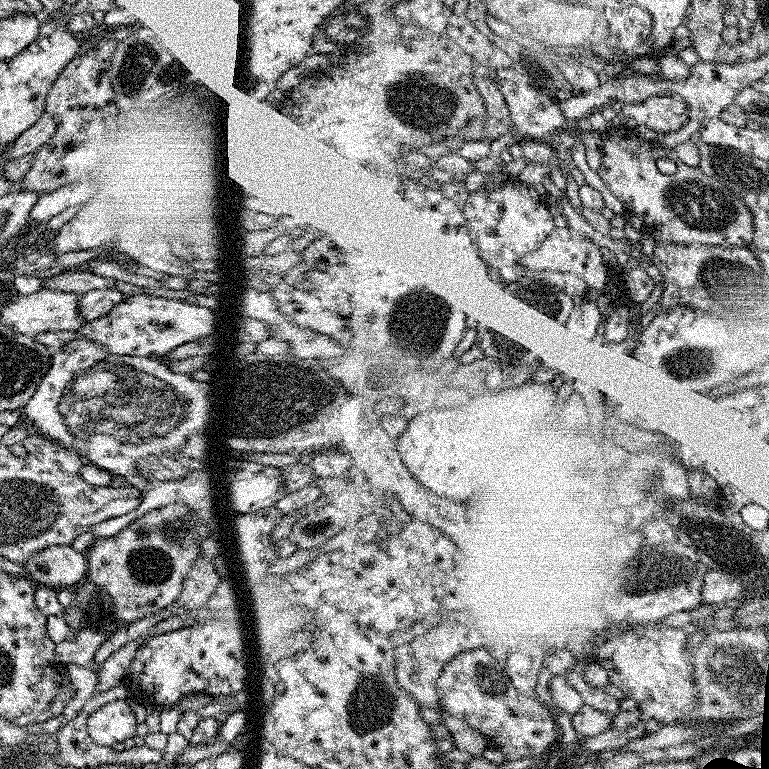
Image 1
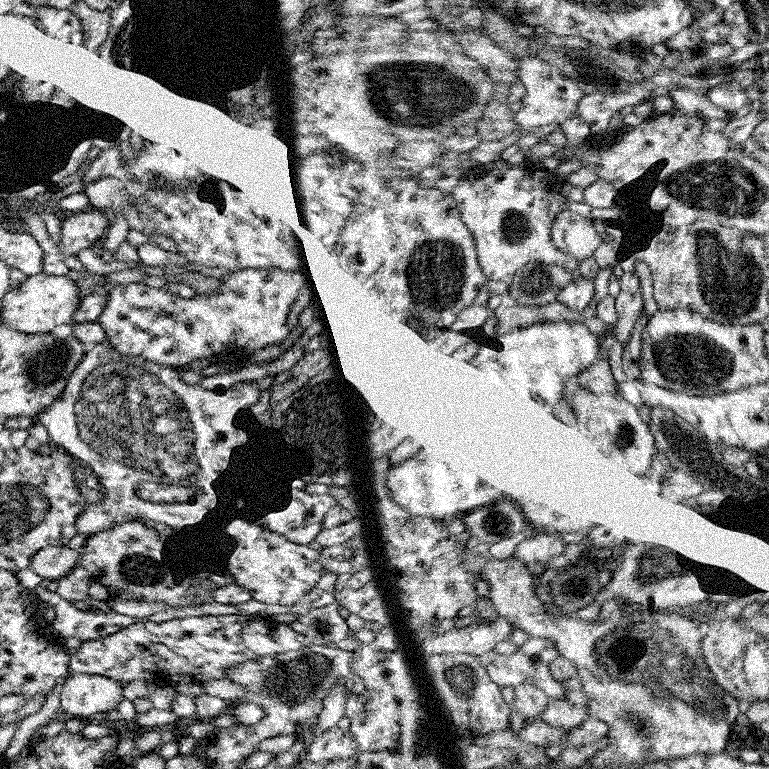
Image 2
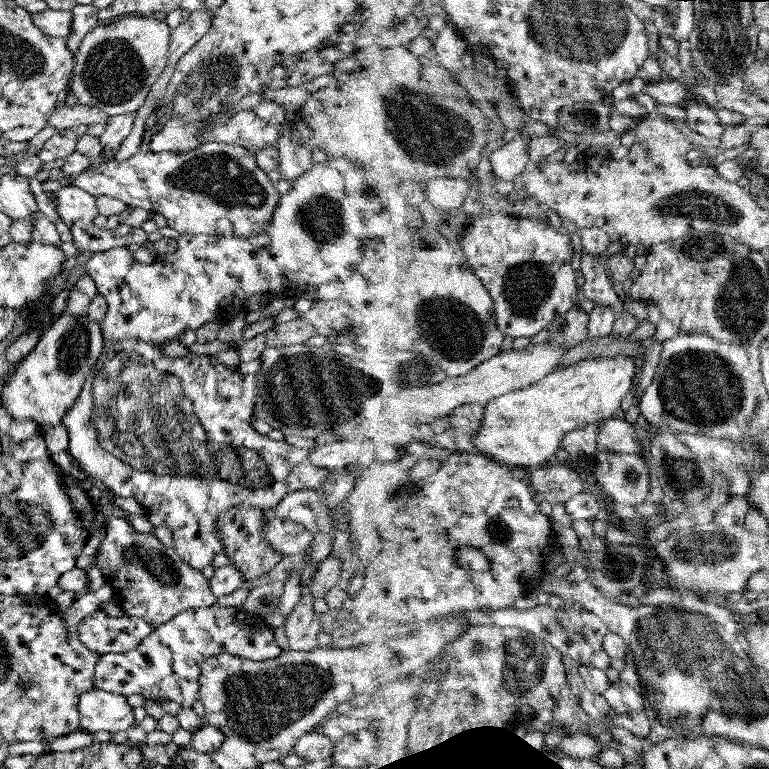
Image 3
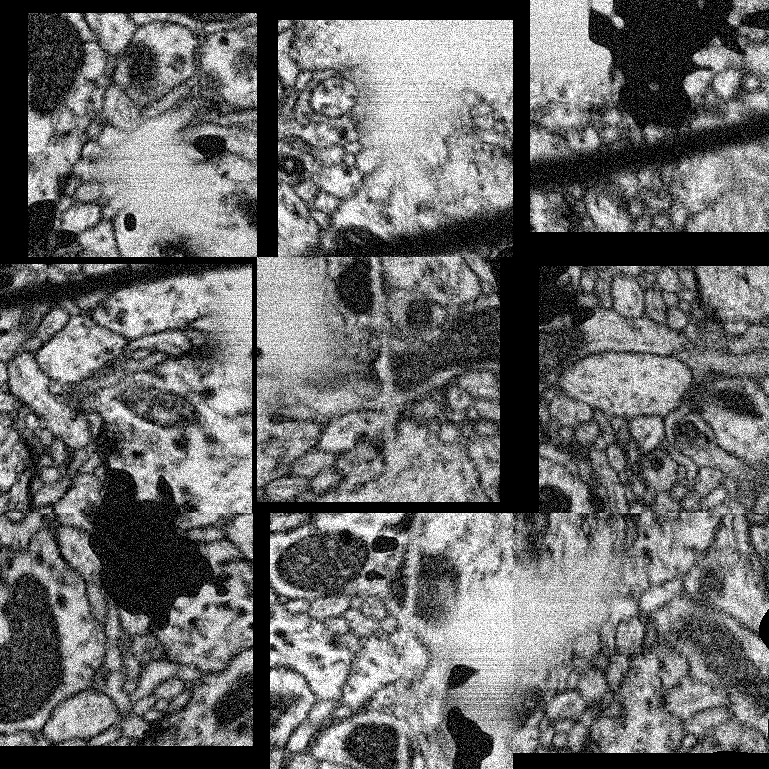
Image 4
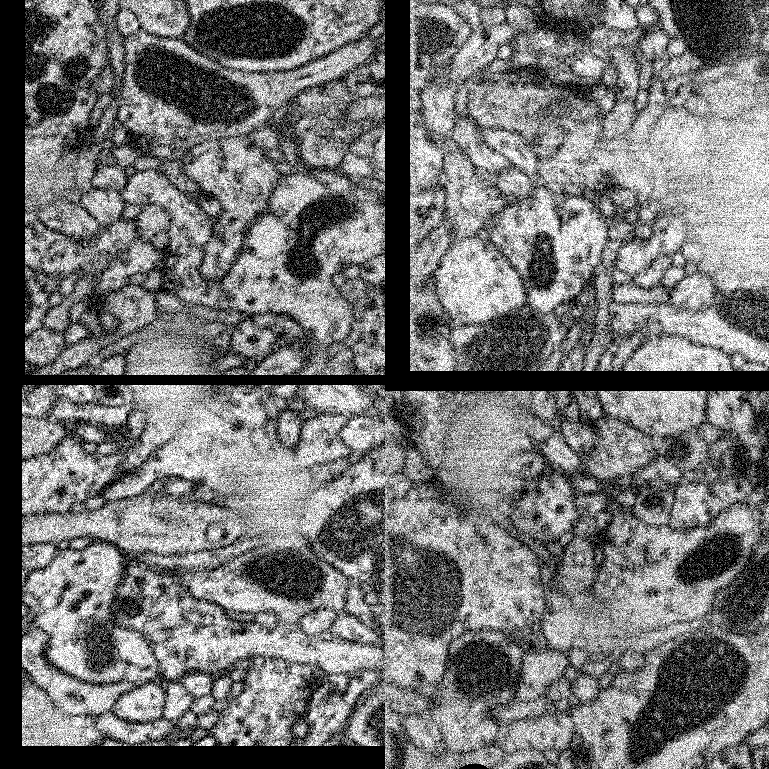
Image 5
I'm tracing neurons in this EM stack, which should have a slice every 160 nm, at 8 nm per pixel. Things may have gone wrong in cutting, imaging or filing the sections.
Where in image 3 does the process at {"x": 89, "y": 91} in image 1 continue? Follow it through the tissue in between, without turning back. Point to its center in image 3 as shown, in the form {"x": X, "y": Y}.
{"x": 57, "y": 147}

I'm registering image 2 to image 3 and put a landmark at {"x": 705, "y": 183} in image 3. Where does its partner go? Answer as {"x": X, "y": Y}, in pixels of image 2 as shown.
{"x": 732, "y": 159}

